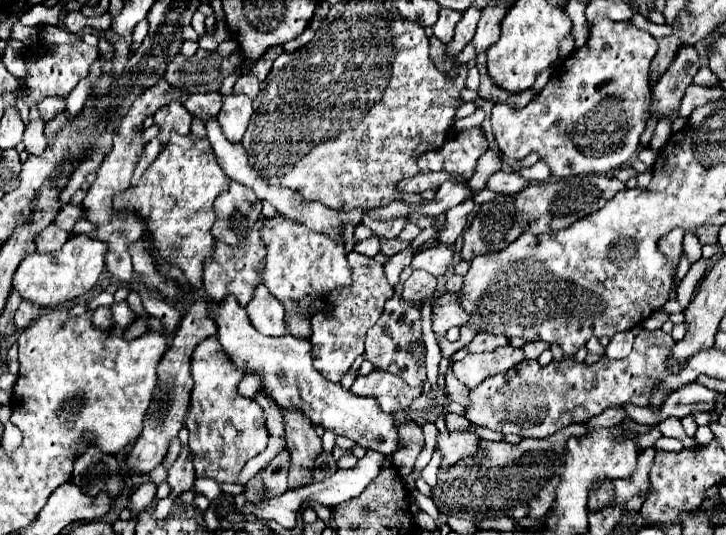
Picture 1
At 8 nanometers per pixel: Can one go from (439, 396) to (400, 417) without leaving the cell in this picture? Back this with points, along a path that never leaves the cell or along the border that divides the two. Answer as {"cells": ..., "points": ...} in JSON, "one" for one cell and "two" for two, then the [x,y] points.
{"cells":"one","points":[[414,414]]}

